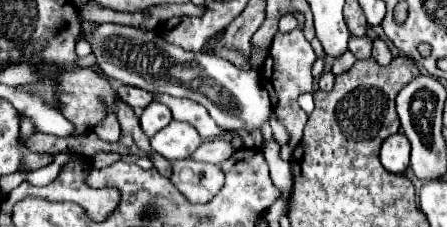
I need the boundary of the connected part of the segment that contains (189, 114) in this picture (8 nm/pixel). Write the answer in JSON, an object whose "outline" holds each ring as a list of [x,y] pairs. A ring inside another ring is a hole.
{"outline":[[[159,94],[155,98],[155,102],[163,102],[171,112],[173,112],[173,118],[179,120],[179,122],[189,122],[191,126],[195,126],[201,134],[201,138],[211,138],[211,136],[217,136],[221,134],[223,130],[215,124],[215,120],[209,116],[209,112],[193,102],[193,100],[187,100],[187,98],[173,98],[169,94]]]}

